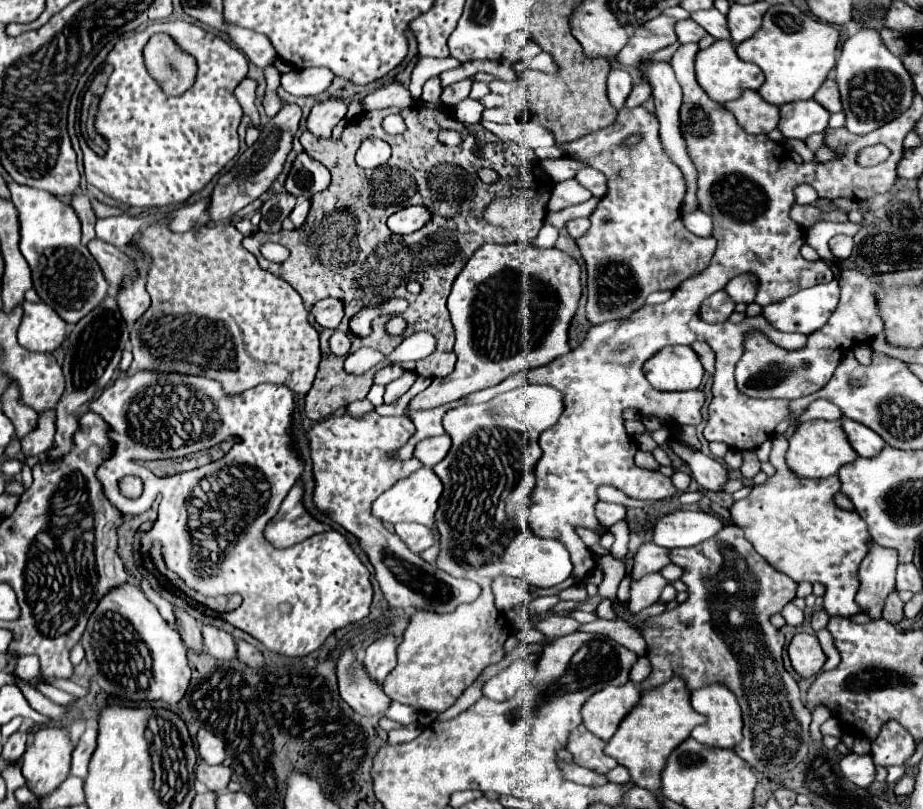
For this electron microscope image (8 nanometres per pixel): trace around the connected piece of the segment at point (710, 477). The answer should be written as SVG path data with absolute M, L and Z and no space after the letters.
M670 441L668 445L680 459L684 459L690 465L692 477L700 487L704 487L708 491L724 491L724 485L728 483L728 469L722 463L718 463L716 459L712 459L704 453L688 451L686 447L678 445L676 441Z

